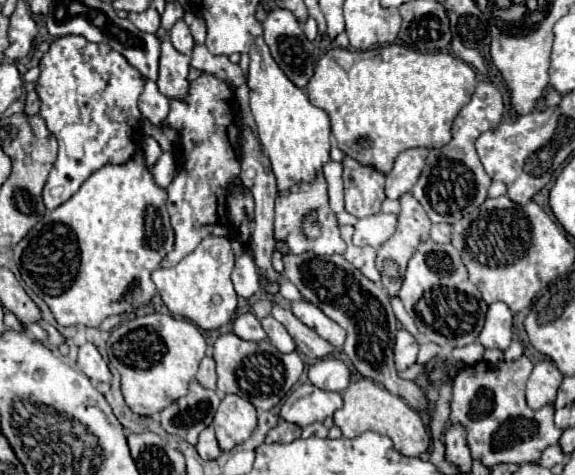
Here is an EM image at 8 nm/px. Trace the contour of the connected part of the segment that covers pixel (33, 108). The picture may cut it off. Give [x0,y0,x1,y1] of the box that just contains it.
[25,90,41,114]

